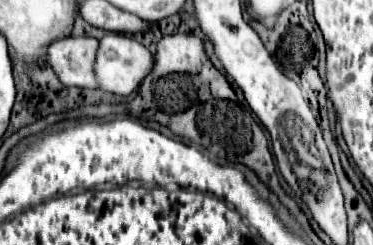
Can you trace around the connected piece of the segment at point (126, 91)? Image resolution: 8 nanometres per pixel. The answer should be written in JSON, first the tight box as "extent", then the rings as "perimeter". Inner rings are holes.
{"extent":[95,32,155,96],"perimeter":[[[109,32],[99,46],[97,52],[97,62],[95,62],[95,74],[99,80],[99,88],[119,94],[119,96],[129,96],[131,92],[135,92],[143,78],[151,74],[151,68],[155,66],[155,56],[141,44],[137,42],[133,36],[127,34],[115,34]]]}

